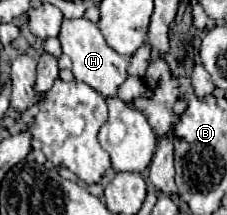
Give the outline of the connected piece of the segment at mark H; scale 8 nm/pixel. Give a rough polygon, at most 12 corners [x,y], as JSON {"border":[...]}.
{"border":[[63,19],[59,41],[73,75],[115,97],[129,59],[99,27]]}

